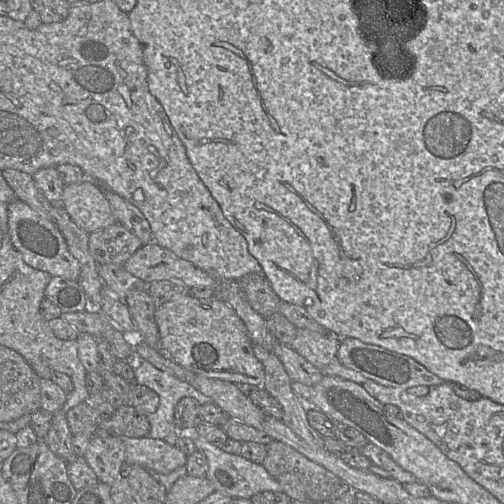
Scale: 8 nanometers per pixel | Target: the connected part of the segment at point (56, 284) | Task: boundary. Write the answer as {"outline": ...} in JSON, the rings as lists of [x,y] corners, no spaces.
{"outline":[[[52,277],[46,288],[45,298],[62,312],[79,312],[86,308],[86,294],[78,280]]]}

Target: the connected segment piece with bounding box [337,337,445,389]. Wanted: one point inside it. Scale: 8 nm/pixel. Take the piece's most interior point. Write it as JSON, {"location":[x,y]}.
{"location":[385,367]}

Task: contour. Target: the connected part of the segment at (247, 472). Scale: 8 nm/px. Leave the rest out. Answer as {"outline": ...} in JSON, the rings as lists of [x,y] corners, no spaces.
{"outline":[[[182,430],[180,433],[190,434],[197,450],[202,452],[208,460],[206,478],[213,484],[216,491],[232,498],[251,499],[252,496],[263,491],[282,492],[281,485],[268,473],[262,464],[256,464],[241,455],[230,454],[222,448],[199,436],[196,430]]]}

